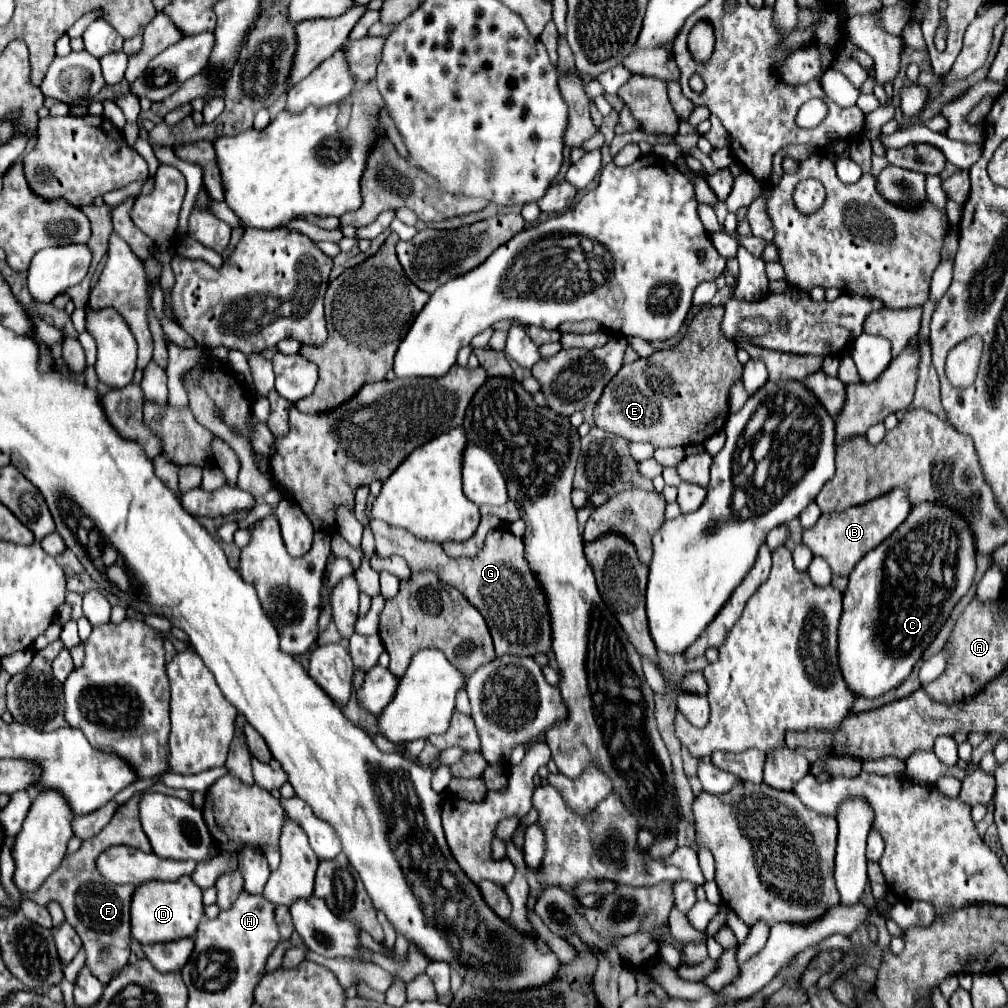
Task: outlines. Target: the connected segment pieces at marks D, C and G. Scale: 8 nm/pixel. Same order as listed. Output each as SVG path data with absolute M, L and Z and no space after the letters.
M184 876L176 882L142 884L132 896L132 936L140 944L158 944L174 942L180 938L192 938L198 930L198 922L202 916L202 890L196 888L190 876Z
M922 502L912 506L910 516L904 520L904 524L900 524L898 530L894 530L878 548L870 550L854 568L854 572L850 574L850 582L848 588L844 592L844 612L842 612L842 620L840 620L840 630L838 630L838 654L840 654L840 664L842 664L842 674L846 676L846 684L850 684L850 688L854 688L854 692L862 698L876 698L886 694L888 690L900 686L912 672L912 668L916 666L916 662L920 660L922 652L928 648L928 644L932 644L932 640L936 638L936 634L940 632L940 628L944 626L944 622L948 620L950 612L954 610L954 606L960 602L960 598L968 592L968 588L972 586L974 580L974 572L976 572L976 544L974 544L974 532L970 532L968 522L950 506L942 506L936 502Z
M370 520L370 528L376 538L378 556L402 556L412 572L418 570L436 570L440 580L458 588L470 604L478 608L484 616L494 646L496 656L516 654L516 656L534 656L548 654L552 650L552 628L550 628L550 610L546 594L530 570L524 558L524 540L516 538L508 530L494 530L486 536L482 550L474 558L448 558L440 544L430 540L420 540L402 528L388 526L382 520Z

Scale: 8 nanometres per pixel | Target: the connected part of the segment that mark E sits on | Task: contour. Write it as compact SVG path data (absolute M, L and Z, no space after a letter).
M704 306L690 322L686 336L668 350L660 350L650 358L624 364L608 382L594 408L594 426L624 436L630 442L650 442L654 448L702 444L710 436L724 430L728 418L728 390L742 376L742 364L736 360L732 340L722 334L722 306Z

